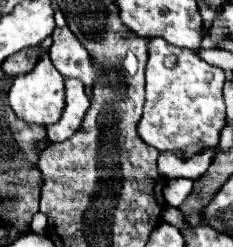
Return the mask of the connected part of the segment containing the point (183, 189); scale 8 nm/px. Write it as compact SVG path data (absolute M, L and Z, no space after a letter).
M170 180L168 186L164 188L164 200L168 202L168 206L180 206L188 194L192 192L192 182L190 180Z

